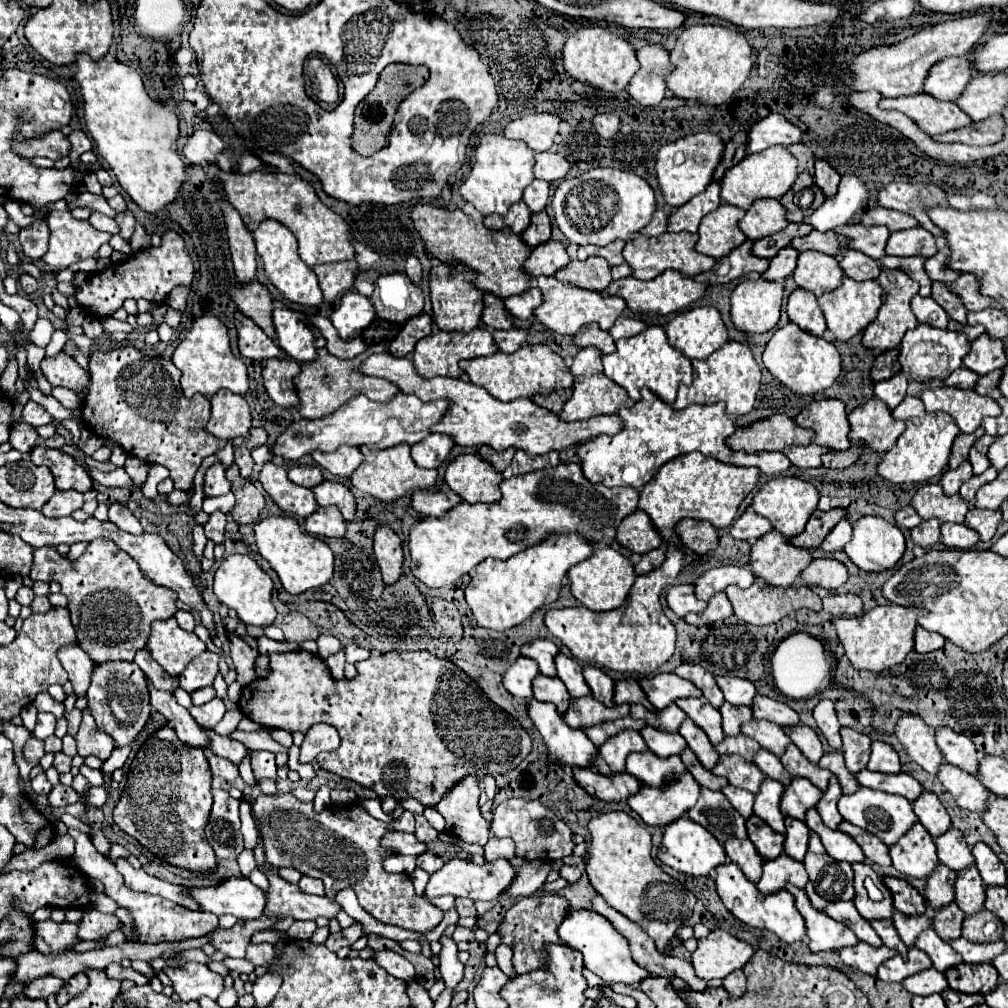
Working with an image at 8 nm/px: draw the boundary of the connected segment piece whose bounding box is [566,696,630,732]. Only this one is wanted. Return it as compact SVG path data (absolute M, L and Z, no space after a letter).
M588 696L588 698L572 700L570 710L566 714L566 720L574 730L584 730L586 732L588 728L592 728L596 724L618 720L618 718L626 718L628 714L630 714L630 706L628 704L606 708L604 704L596 702L592 696Z

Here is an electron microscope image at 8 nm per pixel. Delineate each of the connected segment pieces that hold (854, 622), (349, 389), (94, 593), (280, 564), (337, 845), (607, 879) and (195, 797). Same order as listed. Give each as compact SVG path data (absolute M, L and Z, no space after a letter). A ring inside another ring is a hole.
M886 604L876 606L870 612L856 616L856 618L838 618L836 630L840 644L846 650L846 658L852 662L858 670L870 670L870 672L882 672L892 666L898 666L908 652L934 652L946 644L946 640L940 634L932 634L916 624L920 616L920 610L912 610L906 606ZM918 626L918 628L916 628ZM916 630L916 634L914 634Z
M386 342L382 344L374 344L370 346L364 354L356 356L354 360L342 360L342 358L336 358L334 354L328 354L326 348L320 348L318 350L318 358L314 362L306 362L302 364L302 372L300 372L300 378L296 378L296 390L300 394L300 414L304 418L324 418L332 412L336 412L340 406L344 406L346 402L350 402L354 396L358 394L366 394L372 402L390 402L390 398L394 398L400 390L396 384L384 380L384 378L374 378L374 376L366 376L360 372L360 366L362 362L370 356L370 354L378 354L382 352L388 352L388 346Z
M96 538L92 540L84 554L72 564L64 556L56 552L52 546L42 546L34 550L34 564L30 570L32 580L44 580L44 582L60 582L62 594L68 598L68 610L72 616L72 624L76 628L76 636L80 642L80 648L96 662L114 662L114 660L134 660L134 654L138 648L144 648L150 634L150 624L154 620L166 620L176 614L176 592L156 586L150 582L150 578L144 578L144 572L136 564L136 560L130 554L124 554L120 546L114 542L108 542L108 538Z
M268 516L254 524L256 546L262 558L268 560L272 570L278 574L282 586L290 594L300 594L310 588L318 588L332 578L334 556L332 550L316 536L302 532L298 522L290 516Z
M262 794L252 802L252 812L260 820L266 862L274 870L290 866L300 870L302 874L320 878L330 900L338 890L352 888L358 896L360 906L384 924L414 932L426 932L442 920L444 912L438 906L414 896L414 884L408 874L390 874L382 868L382 858L388 854L388 850L380 846L382 834L388 830L414 832L412 812L404 812L396 824L388 826L368 816L356 804L328 806L324 812L316 814L312 810L312 804L304 804L292 794Z
M608 812L592 818L588 822L590 848L586 860L586 874L594 890L604 896L604 900L616 908L620 914L636 922L650 938L656 942L656 948L664 952L668 940L682 926L684 914L688 914L696 902L694 894L664 874L662 868L652 860L652 838L632 816L626 812ZM674 900L678 904L674 904Z
M166 724L144 740L130 762L114 822L130 836L140 834L140 844L154 856L194 872L210 872L216 868L214 850L204 836L212 806L210 782L212 772L204 750L184 744Z

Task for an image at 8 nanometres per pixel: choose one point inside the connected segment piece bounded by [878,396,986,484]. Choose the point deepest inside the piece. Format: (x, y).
(922, 451)

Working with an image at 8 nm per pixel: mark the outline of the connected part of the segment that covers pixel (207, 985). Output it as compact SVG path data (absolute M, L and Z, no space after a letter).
M188 962L180 968L166 968L164 972L172 980L174 992L184 1002L198 1000L200 996L208 996L208 998L216 1000L220 996L220 992L224 990L222 976L212 972L206 964Z

